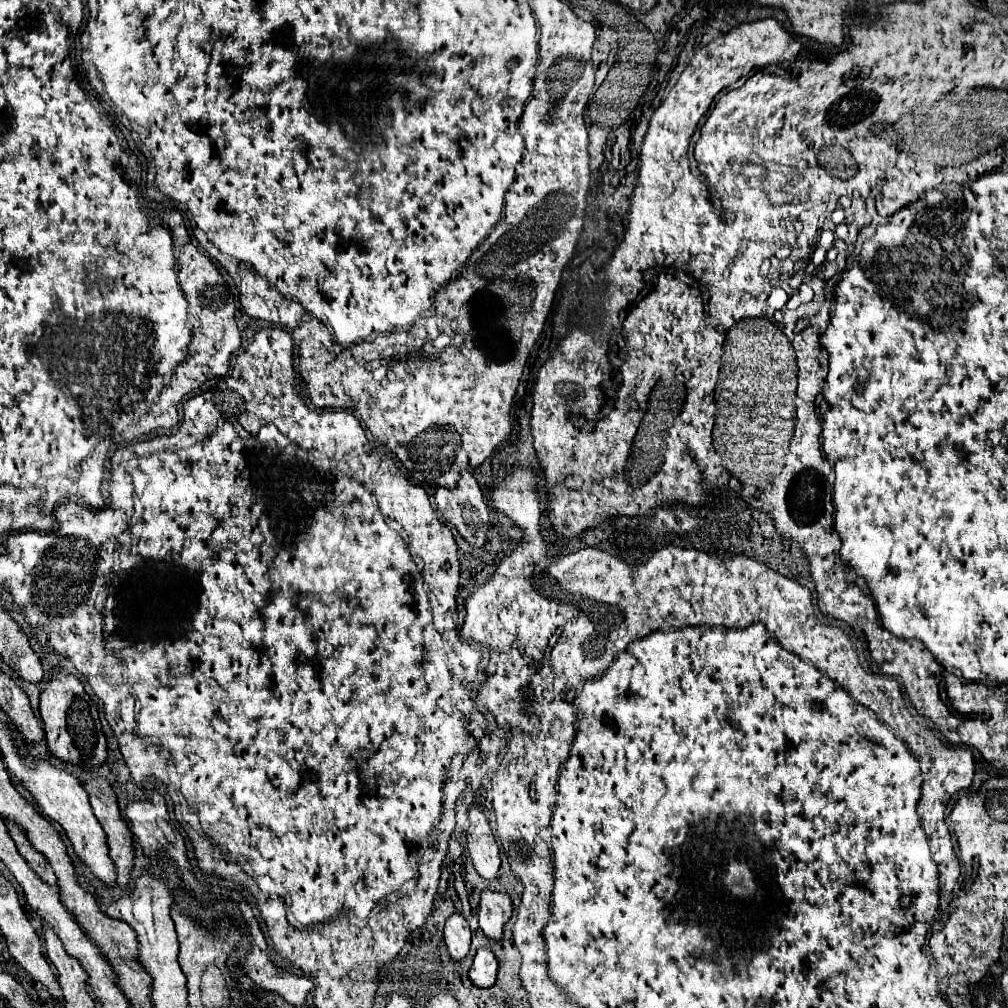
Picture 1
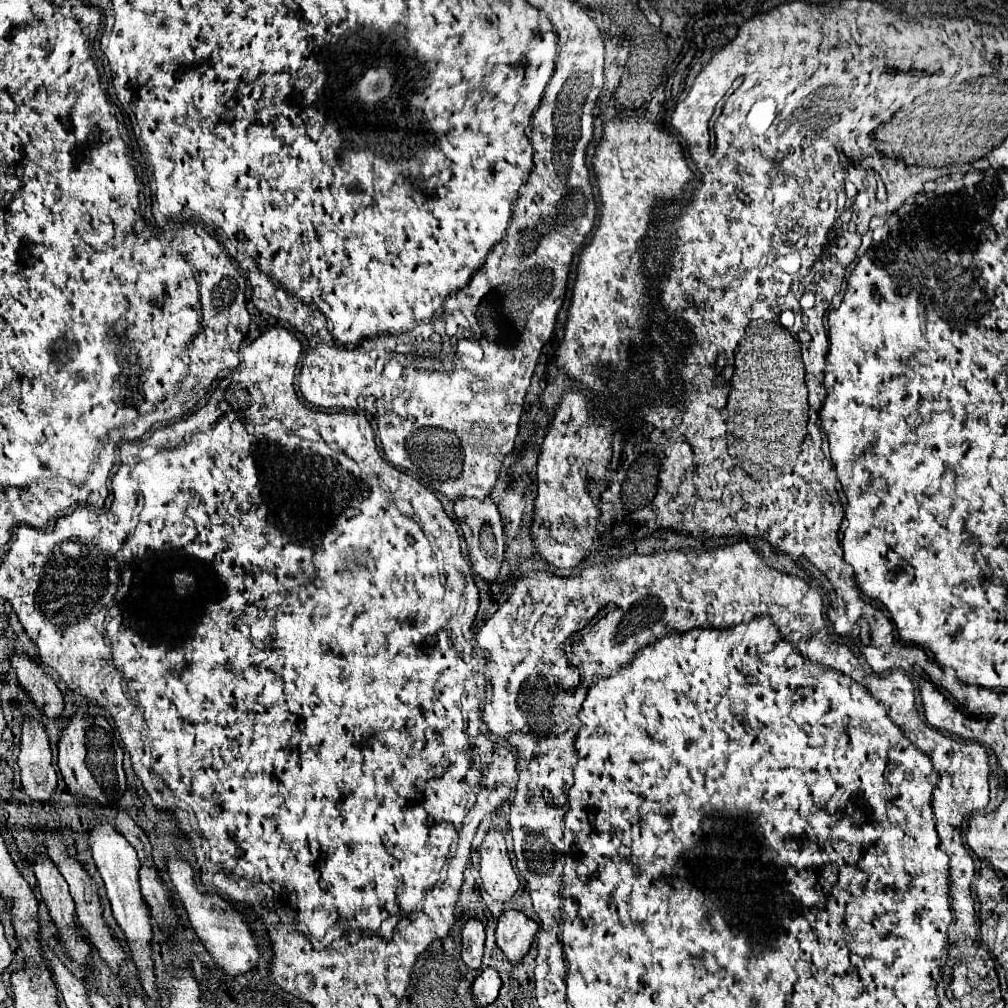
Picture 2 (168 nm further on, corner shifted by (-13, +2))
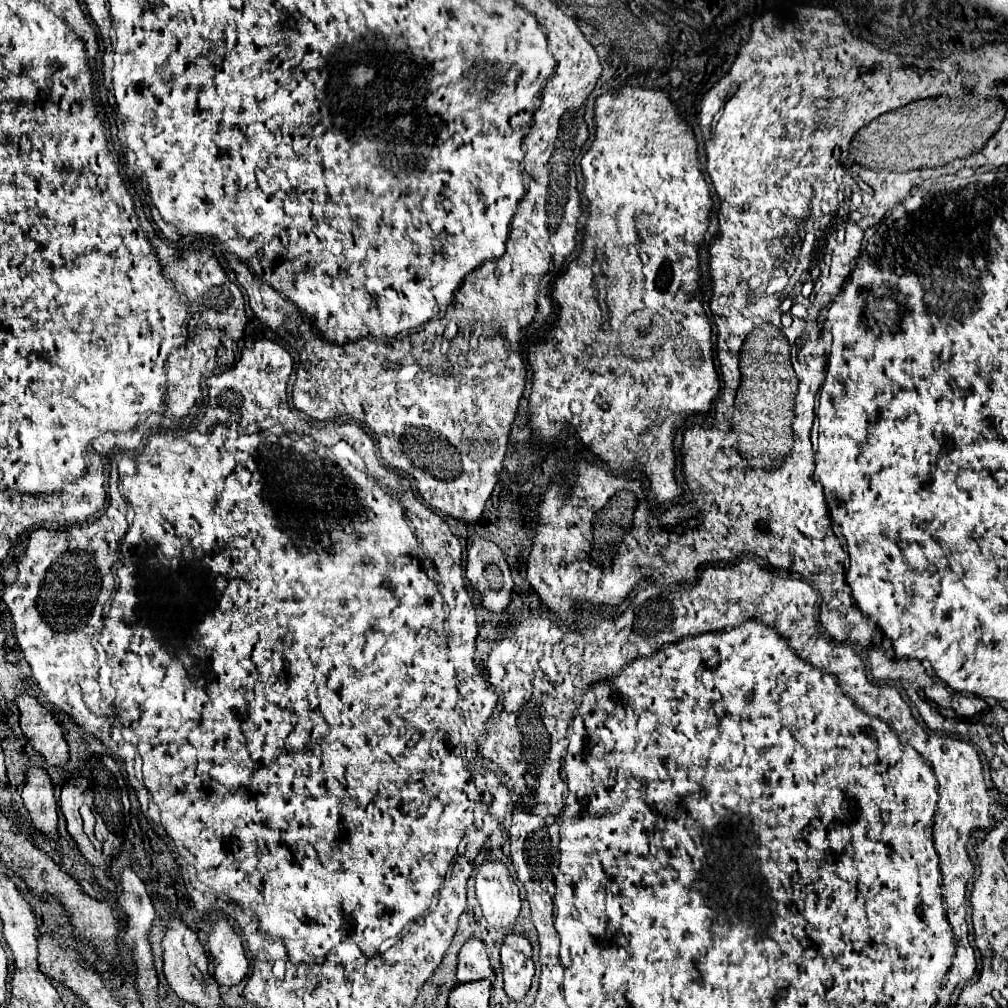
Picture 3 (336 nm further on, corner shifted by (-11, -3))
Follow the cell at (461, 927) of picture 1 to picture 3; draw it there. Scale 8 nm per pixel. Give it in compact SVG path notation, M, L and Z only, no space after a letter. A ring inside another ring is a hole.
M471 938L463 944L457 960L457 972L455 978L463 982L475 982L475 980L489 980L493 978L493 966L489 962L489 956L485 952L485 942Z

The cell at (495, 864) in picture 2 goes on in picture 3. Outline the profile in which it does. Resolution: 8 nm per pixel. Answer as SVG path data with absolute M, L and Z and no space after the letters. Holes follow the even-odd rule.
M487 860L479 866L475 876L477 900L483 910L485 920L493 928L509 930L519 916L521 898L515 880L511 878L505 864L497 860Z

